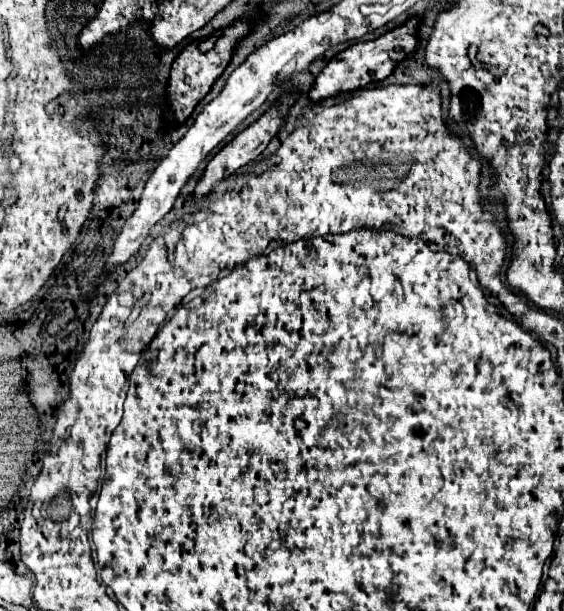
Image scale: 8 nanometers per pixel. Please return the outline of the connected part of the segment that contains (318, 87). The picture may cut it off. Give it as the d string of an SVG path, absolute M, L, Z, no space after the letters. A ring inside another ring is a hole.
M418 18L408 20L404 26L390 30L388 34L372 40L372 42L358 42L354 46L348 46L344 52L336 54L326 66L324 70L318 74L318 78L314 80L312 88L308 90L308 98L312 98L312 102L322 102L330 96L336 96L340 92L352 92L358 88L364 88L370 82L380 82L384 80L396 66L396 62L408 58L414 52L416 46L416 30L418 30Z

